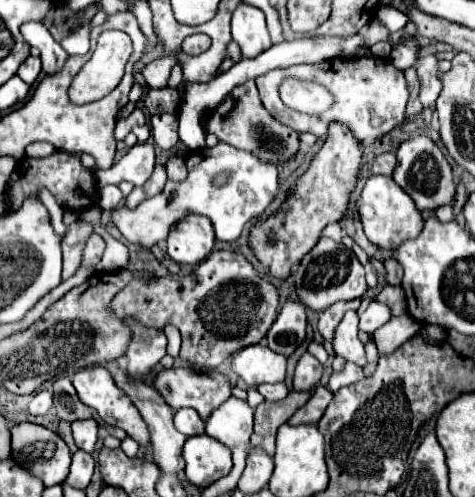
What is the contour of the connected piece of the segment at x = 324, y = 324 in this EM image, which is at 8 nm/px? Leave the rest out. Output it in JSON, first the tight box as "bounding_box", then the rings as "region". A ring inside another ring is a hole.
{"bounding_box":[318,299,360,341],"region":[[[354,299],[354,301],[340,301],[340,303],[334,303],[332,307],[324,309],[322,313],[318,313],[318,331],[320,335],[330,341],[332,339],[332,333],[336,329],[336,325],[340,323],[340,319],[344,317],[344,313],[348,309],[358,309],[360,307],[360,299]]]}

